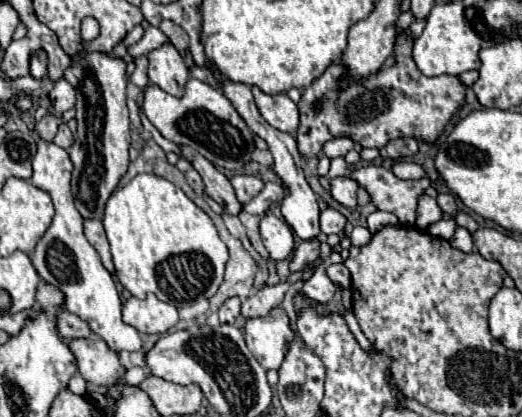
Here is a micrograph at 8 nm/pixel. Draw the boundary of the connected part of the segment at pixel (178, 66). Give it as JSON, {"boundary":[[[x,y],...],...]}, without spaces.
{"boundary":[[[165,42],[163,46],[151,50],[147,58],[149,82],[157,84],[159,88],[165,88],[165,92],[173,96],[181,96],[185,80],[189,80],[189,72],[177,48],[171,42]]]}

